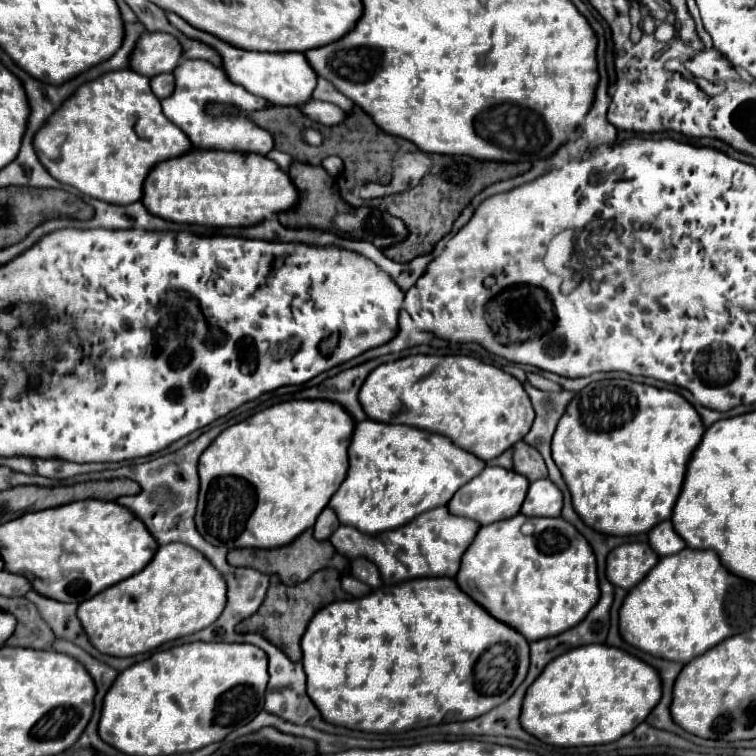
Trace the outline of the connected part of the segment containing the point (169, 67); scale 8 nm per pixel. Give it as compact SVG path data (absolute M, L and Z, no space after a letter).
M146 32L130 56L130 68L142 76L154 78L164 72L174 72L180 54L182 46L172 34Z

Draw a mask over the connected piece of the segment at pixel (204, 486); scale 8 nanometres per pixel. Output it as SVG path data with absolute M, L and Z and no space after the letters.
M290 400L274 404L250 418L228 426L204 450L198 462L200 496L196 528L214 546L232 548L276 548L286 546L304 530L312 528L320 510L328 506L332 494L348 472L348 446L352 442L352 414L332 406L332 402Z

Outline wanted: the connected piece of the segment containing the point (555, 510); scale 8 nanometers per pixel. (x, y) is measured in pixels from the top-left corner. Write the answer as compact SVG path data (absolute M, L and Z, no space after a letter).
M544 478L530 484L520 512L524 516L560 516L562 504L564 496L560 494L558 486L552 480Z

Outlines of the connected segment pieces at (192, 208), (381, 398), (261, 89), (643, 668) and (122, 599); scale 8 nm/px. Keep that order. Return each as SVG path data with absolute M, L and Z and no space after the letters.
M190 150L184 156L160 162L144 182L144 206L150 214L178 224L212 228L242 228L260 224L280 210L296 206L296 186L270 158L222 150Z
M416 354L406 356L396 362L388 362L372 370L372 374L366 378L362 390L360 390L360 402L368 418L386 422L386 424L406 424L416 426L434 434L442 434L456 442L456 446L476 454L482 460L496 458L510 446L514 446L518 440L522 440L532 422L534 422L534 410L530 404L528 394L522 388L522 382L514 378L512 374L484 364L472 356L462 354Z
M166 12L166 16L168 16L170 24L176 26L180 32L184 32L188 38L196 38L200 42L206 42L208 46L214 46L220 52L222 60L224 60L224 70L226 70L228 78L234 84L244 86L250 94L266 98L274 106L302 106L312 98L318 76L312 70L312 66L308 64L304 54L260 54L260 52L242 50L242 48L236 48L236 46L208 34L208 32L196 30L186 20L176 16L174 12Z
M608 644L578 646L554 658L528 688L520 722L524 730L554 746L608 744L632 732L662 698L660 672L644 660Z
M164 544L138 574L98 592L78 606L78 618L96 650L134 656L210 626L224 610L224 576L188 544Z

